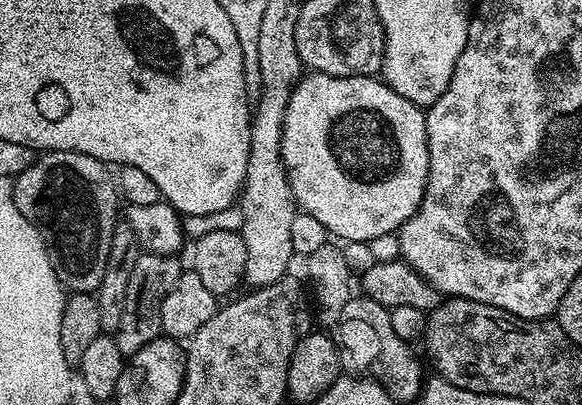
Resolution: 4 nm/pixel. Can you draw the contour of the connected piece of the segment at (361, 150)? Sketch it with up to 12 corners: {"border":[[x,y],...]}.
{"border":[[312,71],[282,157],[337,240],[424,199],[426,115],[383,78]]}

